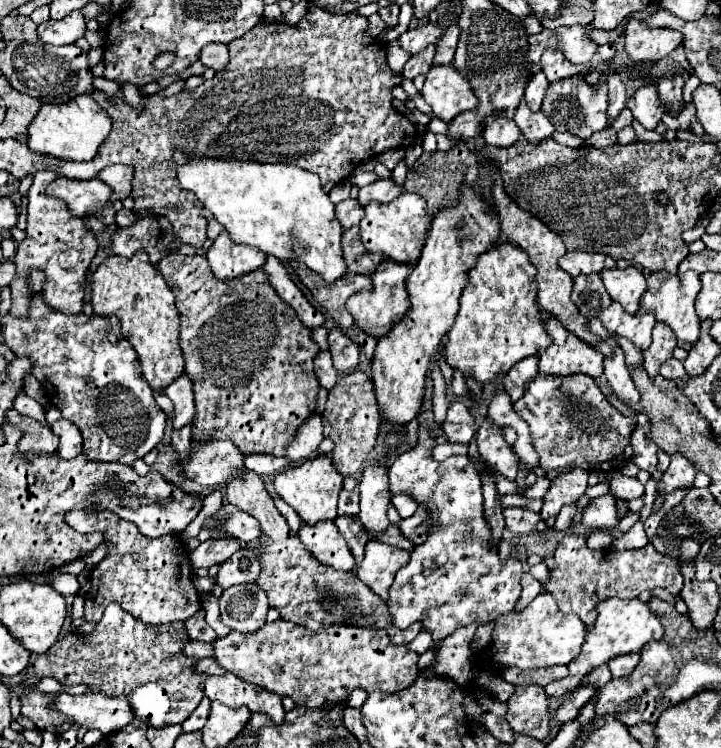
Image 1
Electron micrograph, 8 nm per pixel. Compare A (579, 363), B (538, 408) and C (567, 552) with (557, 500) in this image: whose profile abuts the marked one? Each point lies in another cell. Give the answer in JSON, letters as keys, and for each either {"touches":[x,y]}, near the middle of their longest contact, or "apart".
{"A":"apart","B":{"touches":[582,468]},"C":"apart"}

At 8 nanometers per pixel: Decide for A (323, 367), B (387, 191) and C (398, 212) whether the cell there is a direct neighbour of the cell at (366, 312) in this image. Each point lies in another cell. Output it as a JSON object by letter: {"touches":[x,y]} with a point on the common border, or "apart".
{"A":"apart","B":"apart","C":{"touches":[398,261]}}

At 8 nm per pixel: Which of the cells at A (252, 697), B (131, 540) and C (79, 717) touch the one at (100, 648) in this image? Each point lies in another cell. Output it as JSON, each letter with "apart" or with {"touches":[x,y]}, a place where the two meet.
{"A":{"touches":[202,684]},"B":{"touches":[136,617]},"C":{"touches":[120,695]}}

